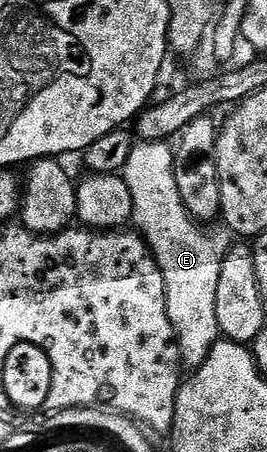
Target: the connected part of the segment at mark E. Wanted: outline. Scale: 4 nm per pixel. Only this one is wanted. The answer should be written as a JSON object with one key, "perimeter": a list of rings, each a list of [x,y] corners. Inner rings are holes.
{"perimeter":[[[139,142],[132,147],[128,154],[128,160],[122,166],[121,179],[124,187],[128,190],[130,219],[133,224],[135,220],[136,226],[134,225],[134,227],[137,229],[138,235],[145,241],[150,255],[153,257],[154,267],[155,264],[159,267],[159,276],[163,279],[161,299],[167,311],[167,321],[171,326],[174,339],[177,341],[178,355],[180,352],[185,359],[199,362],[213,347],[213,339],[211,340],[213,328],[209,323],[209,313],[211,312],[211,297],[217,271],[221,266],[221,259],[219,260],[218,254],[215,253],[214,242],[191,222],[192,217],[181,199],[176,184],[176,173],[177,161],[170,143]]]}

